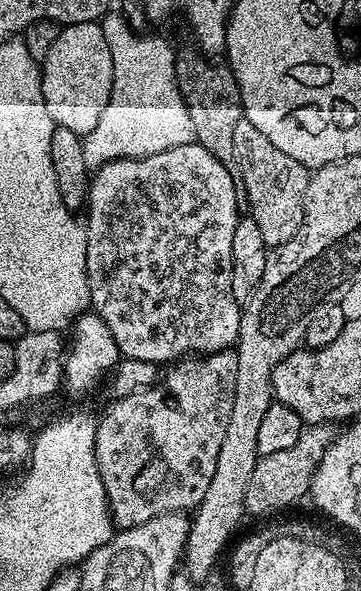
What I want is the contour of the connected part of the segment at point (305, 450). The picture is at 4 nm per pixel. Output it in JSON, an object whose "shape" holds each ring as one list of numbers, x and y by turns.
{"shape":[[327,424,304,425,299,442,293,448,285,448,285,452,262,455,259,463,253,468,253,476,249,476,249,488,245,488,244,511,248,515,275,516,283,512,278,510,293,505,298,498,306,499,315,469,321,464,321,456,325,456,331,443,333,437,331,430,332,427]]}

